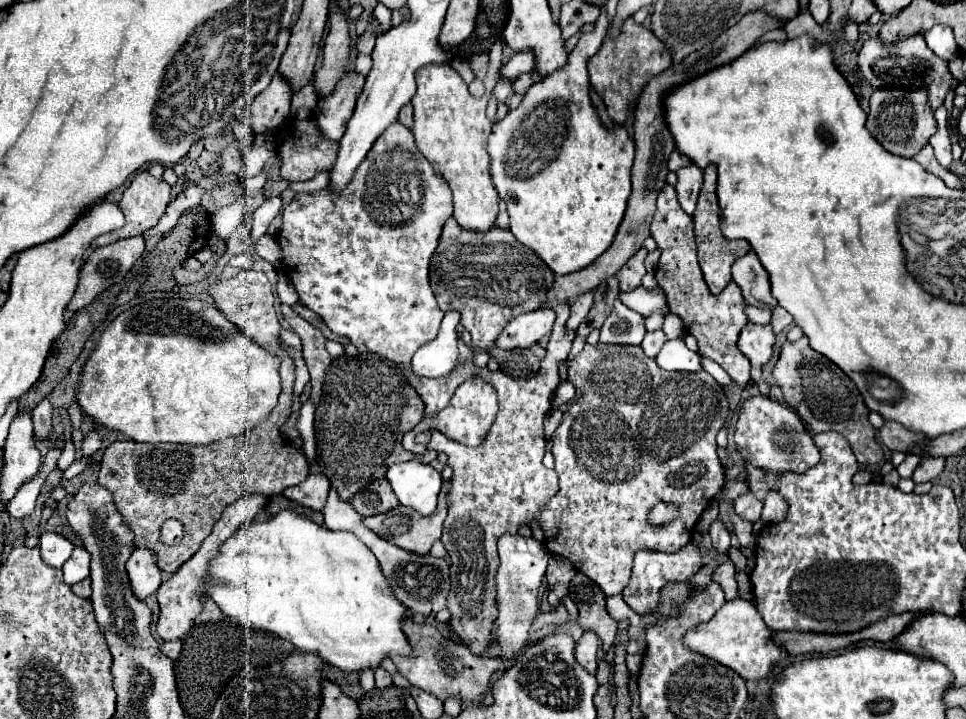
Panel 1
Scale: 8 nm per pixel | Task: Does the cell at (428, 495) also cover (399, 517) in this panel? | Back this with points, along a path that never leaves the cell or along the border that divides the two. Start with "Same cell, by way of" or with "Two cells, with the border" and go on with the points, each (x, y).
Two cells, with the border (399, 505), (414, 509), (417, 513), (424, 516), (432, 514), (439, 502), (443, 480)

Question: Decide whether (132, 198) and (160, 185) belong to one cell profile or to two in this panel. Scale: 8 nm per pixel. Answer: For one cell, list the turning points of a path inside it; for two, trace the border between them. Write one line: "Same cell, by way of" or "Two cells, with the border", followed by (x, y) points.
Same cell, by way of (144, 191)

